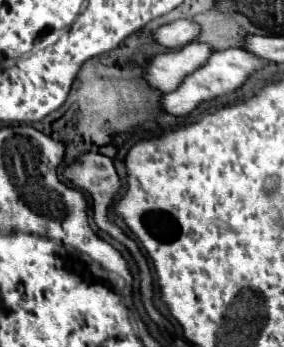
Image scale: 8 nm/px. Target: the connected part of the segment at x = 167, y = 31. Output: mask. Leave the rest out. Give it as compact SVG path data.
M175 20L159 26L153 32L153 40L165 48L181 48L199 34L199 26L191 20Z

